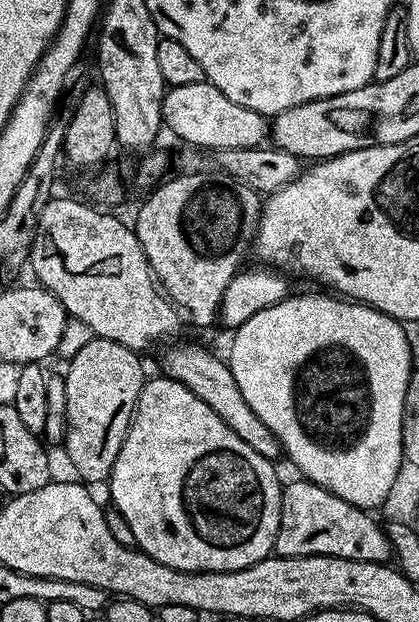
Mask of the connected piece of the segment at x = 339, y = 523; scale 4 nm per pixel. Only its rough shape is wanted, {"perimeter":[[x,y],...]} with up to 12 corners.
{"perimeter":[[287,482],[275,556],[393,556],[369,510]]}

